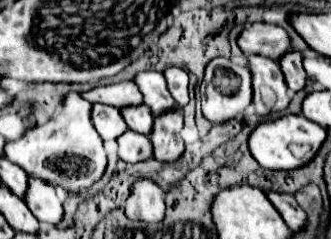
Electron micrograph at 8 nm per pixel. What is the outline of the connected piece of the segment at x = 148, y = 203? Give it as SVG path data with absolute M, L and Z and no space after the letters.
M137 180L125 202L125 216L139 222L161 222L165 216L163 190L151 180Z

